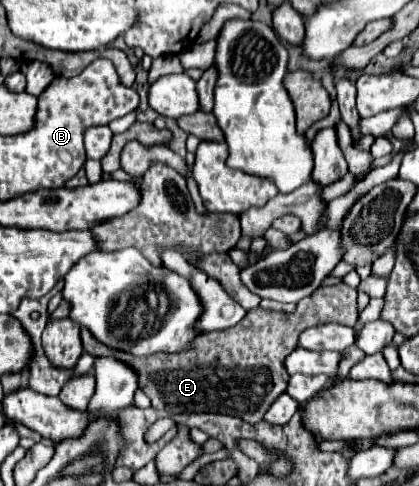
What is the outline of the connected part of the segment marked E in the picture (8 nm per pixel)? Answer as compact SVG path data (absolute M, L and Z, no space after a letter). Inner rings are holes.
M342 284L342 298L338 298L334 306L340 308L340 300L344 300L344 314L334 314L334 310L330 310L330 306L324 302L298 302L296 308L296 304L262 300L260 308L250 310L234 328L226 328L222 332L206 332L196 338L192 350L184 350L174 356L156 354L136 358L130 352L120 352L102 346L86 328L82 328L82 344L84 352L88 352L94 358L112 356L120 362L126 362L138 374L138 388L152 400L152 406L156 410L166 410L170 414L222 412L256 424L262 420L272 402L286 390L290 376L282 362L296 348L296 340L302 330L326 322L338 322L354 328L356 322L366 324L370 320L380 318L380 312L384 308L382 298L372 298L358 318L356 288L350 288L346 284ZM272 310L294 314L278 314Z

